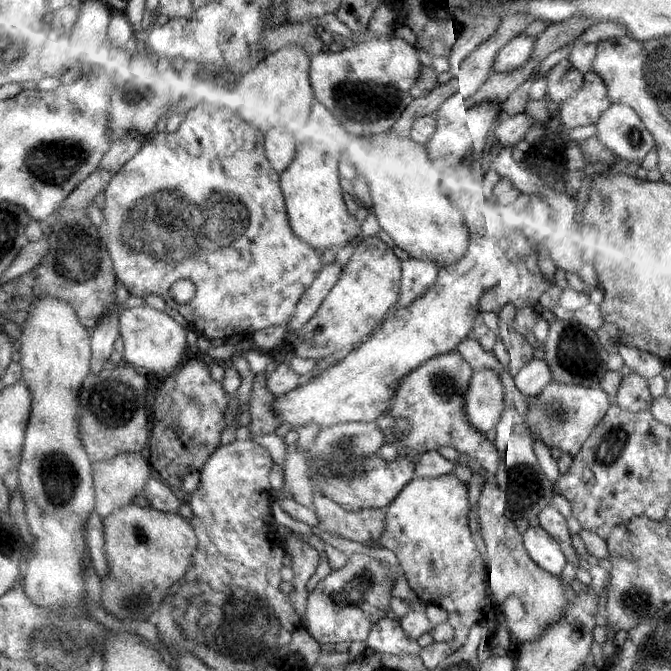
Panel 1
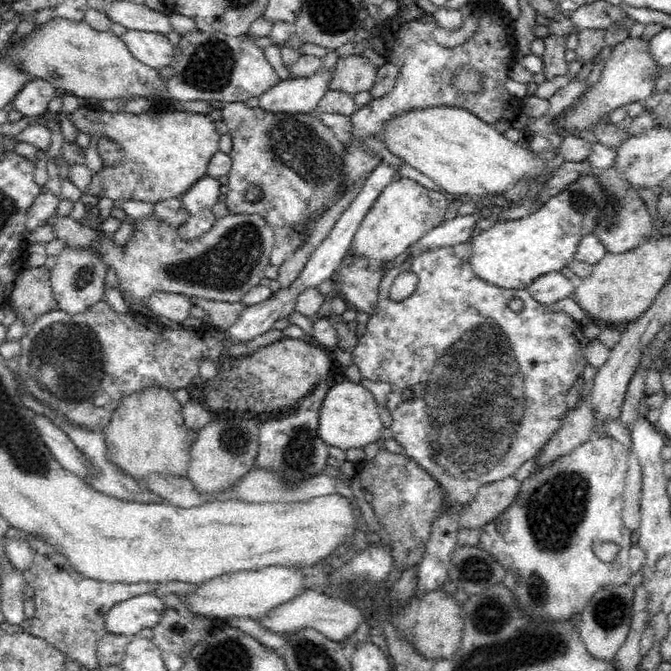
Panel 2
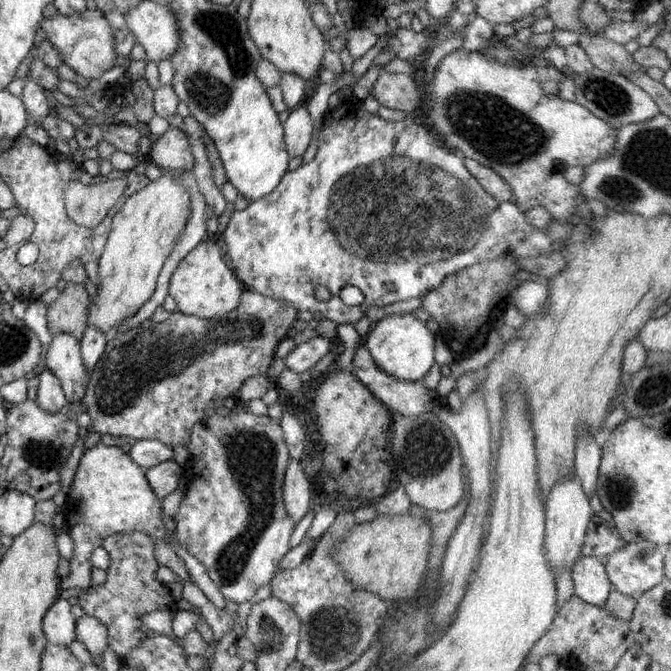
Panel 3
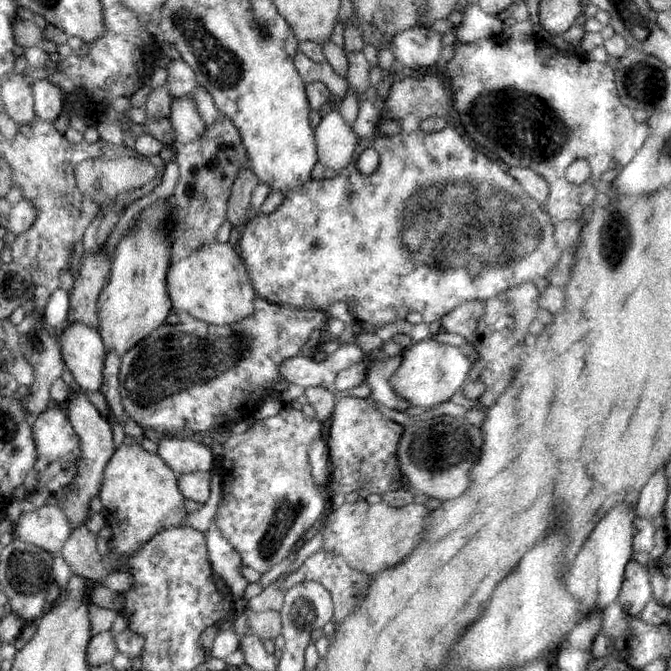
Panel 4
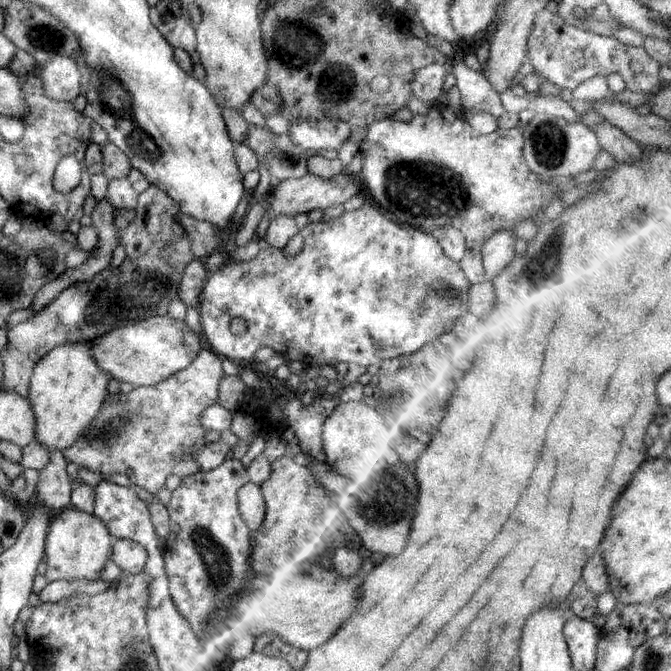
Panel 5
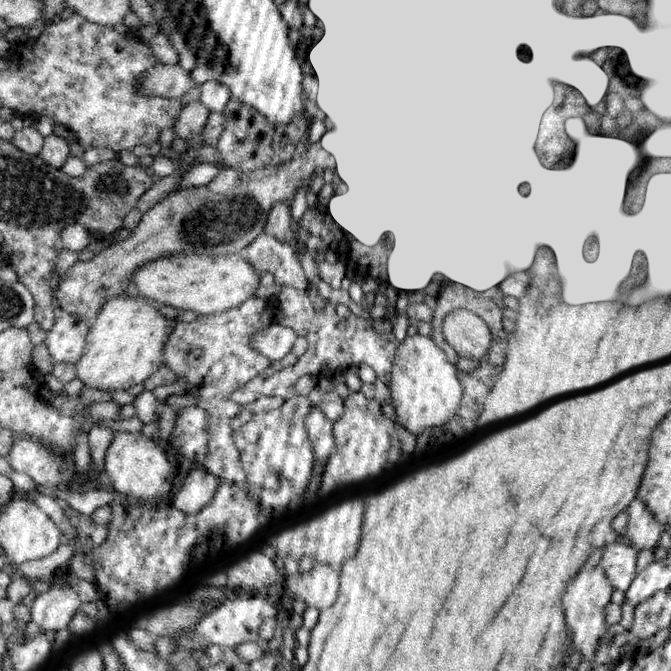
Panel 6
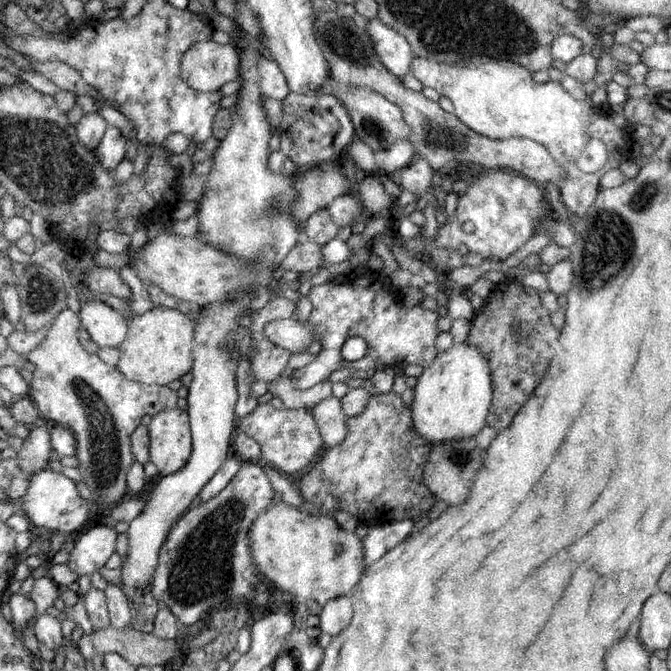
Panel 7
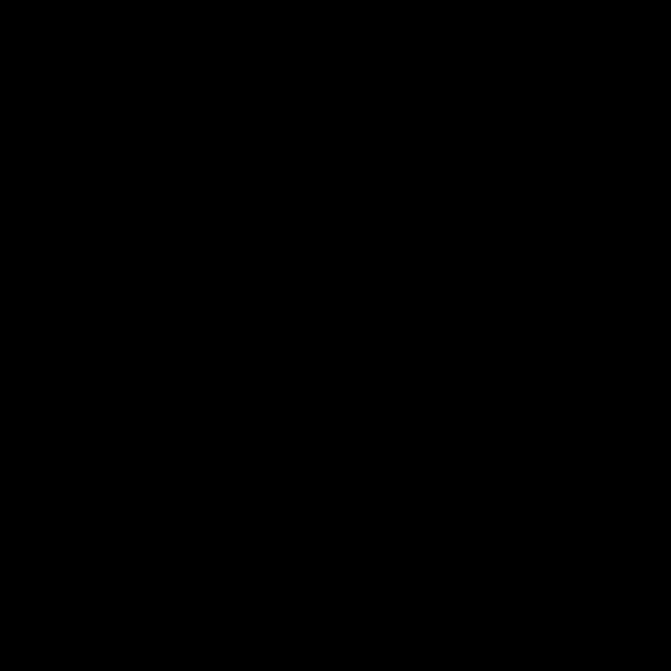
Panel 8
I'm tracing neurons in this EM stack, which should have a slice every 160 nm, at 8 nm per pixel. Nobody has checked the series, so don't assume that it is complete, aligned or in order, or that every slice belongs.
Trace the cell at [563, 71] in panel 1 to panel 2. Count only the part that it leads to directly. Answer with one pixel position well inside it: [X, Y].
[598, 16]

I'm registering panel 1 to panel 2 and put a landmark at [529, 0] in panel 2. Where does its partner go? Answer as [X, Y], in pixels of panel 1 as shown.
[599, 168]

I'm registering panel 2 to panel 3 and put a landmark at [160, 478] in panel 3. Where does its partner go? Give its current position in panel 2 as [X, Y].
[197, 179]

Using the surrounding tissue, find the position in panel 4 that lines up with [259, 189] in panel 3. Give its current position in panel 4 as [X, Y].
[289, 188]

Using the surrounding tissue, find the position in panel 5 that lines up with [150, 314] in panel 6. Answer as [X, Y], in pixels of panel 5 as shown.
[75, 386]

